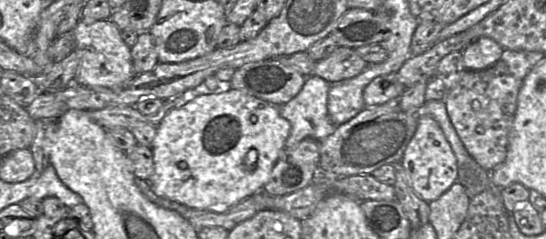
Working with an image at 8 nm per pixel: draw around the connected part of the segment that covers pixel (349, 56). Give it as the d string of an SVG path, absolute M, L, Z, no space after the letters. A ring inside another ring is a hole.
M338 46L315 64L312 75L335 83L359 75L368 65L369 63L362 59L355 49Z

